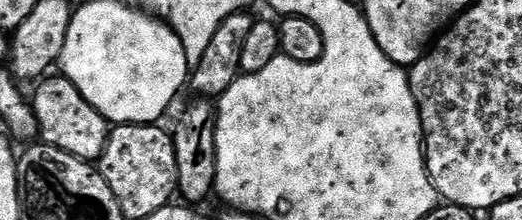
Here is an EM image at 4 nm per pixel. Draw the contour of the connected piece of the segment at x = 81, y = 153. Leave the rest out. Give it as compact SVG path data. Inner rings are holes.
M62 75L48 76L46 79L40 80L34 89L33 104L42 144L57 147L69 155L80 157L82 161L98 162L99 156L103 154L107 146L109 132L107 118L102 117L83 98L81 91L77 91L77 87L73 87L71 80Z

